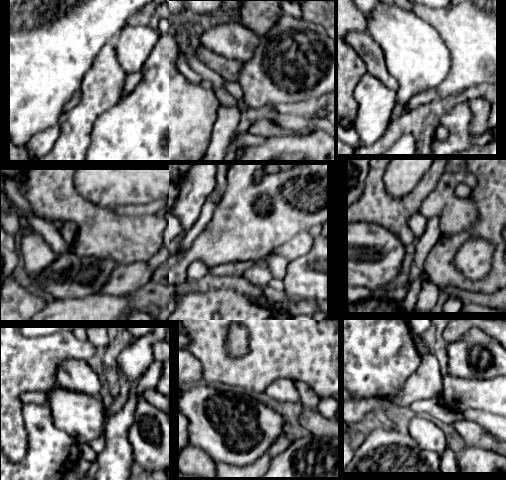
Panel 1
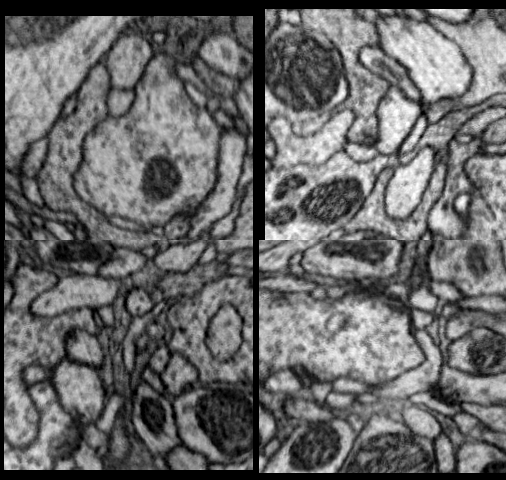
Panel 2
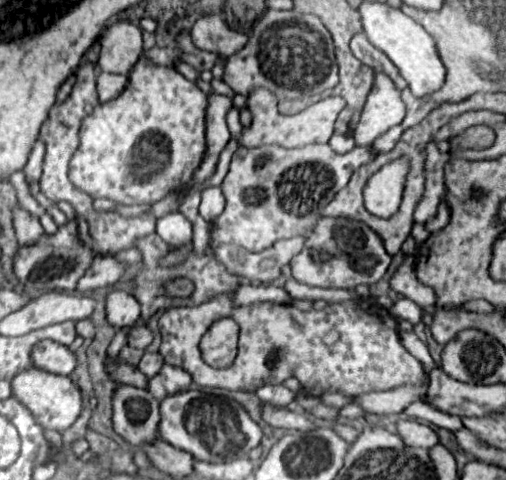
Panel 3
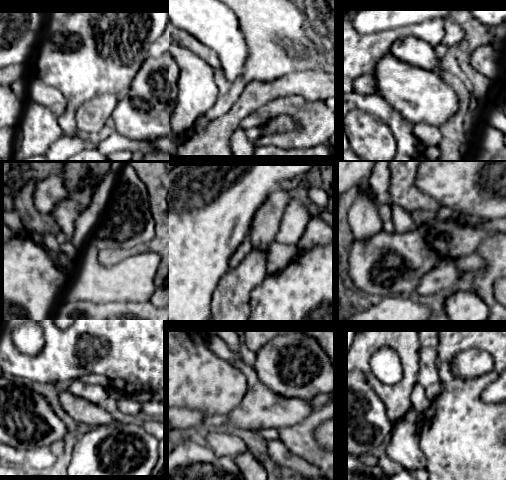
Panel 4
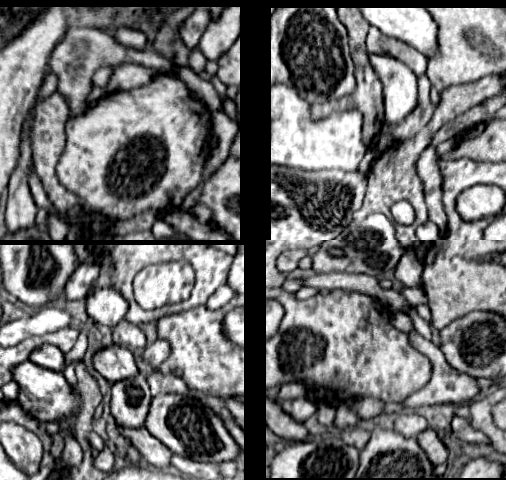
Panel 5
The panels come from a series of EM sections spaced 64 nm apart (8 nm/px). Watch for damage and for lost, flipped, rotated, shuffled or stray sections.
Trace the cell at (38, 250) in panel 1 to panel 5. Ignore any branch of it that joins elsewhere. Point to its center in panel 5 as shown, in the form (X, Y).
(21, 211)

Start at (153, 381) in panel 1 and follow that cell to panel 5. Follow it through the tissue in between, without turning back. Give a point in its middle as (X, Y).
(155, 355)

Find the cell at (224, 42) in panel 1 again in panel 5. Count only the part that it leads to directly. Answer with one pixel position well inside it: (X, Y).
(194, 28)

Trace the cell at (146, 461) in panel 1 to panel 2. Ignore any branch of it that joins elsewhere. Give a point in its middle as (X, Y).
(153, 416)

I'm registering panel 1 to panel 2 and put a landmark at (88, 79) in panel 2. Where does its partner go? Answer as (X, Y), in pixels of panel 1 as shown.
(90, 67)

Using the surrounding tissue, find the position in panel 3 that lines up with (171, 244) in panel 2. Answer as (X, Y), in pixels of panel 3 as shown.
(163, 244)

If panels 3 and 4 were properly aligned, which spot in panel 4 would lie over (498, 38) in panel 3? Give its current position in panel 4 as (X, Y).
(311, 20)

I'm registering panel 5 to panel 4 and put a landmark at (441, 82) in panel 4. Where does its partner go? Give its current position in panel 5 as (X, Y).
(77, 387)

